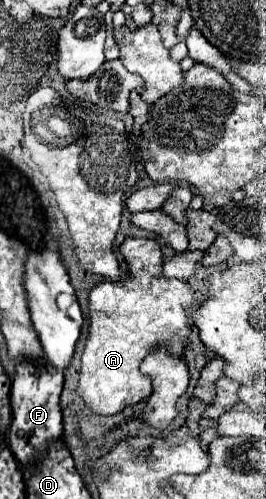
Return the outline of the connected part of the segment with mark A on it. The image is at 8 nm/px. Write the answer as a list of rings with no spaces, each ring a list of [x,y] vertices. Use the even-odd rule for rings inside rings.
[[[126,239],[122,245],[120,245],[120,253],[124,255],[124,261],[128,265],[128,279],[126,281],[120,281],[120,283],[98,283],[90,295],[88,295],[88,307],[90,307],[90,327],[88,327],[88,339],[86,339],[86,347],[84,347],[84,353],[82,353],[82,367],[80,367],[80,381],[78,381],[78,389],[76,393],[82,397],[82,401],[86,403],[86,407],[96,413],[96,415],[114,415],[114,413],[120,413],[124,407],[130,407],[130,405],[136,405],[138,401],[142,401],[144,397],[150,395],[152,387],[150,387],[150,379],[146,379],[142,373],[140,373],[140,361],[150,353],[150,351],[156,351],[156,347],[168,347],[170,353],[174,355],[182,355],[182,351],[186,349],[186,343],[188,343],[188,311],[192,311],[192,323],[194,323],[194,311],[208,299],[208,289],[206,289],[206,295],[196,295],[190,285],[186,281],[178,281],[178,279],[164,279],[162,277],[162,251],[160,251],[160,245],[154,241],[154,239]]]

